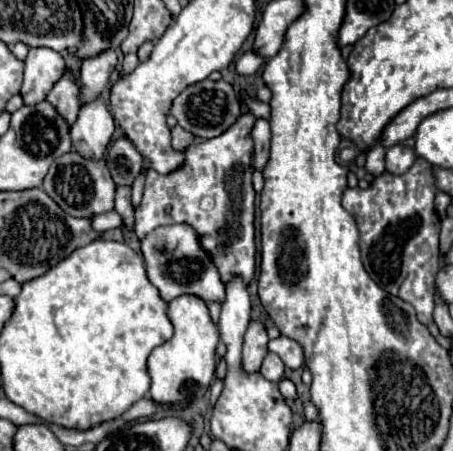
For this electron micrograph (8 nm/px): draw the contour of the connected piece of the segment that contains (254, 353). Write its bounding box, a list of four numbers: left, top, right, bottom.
[241,322,269,374]

